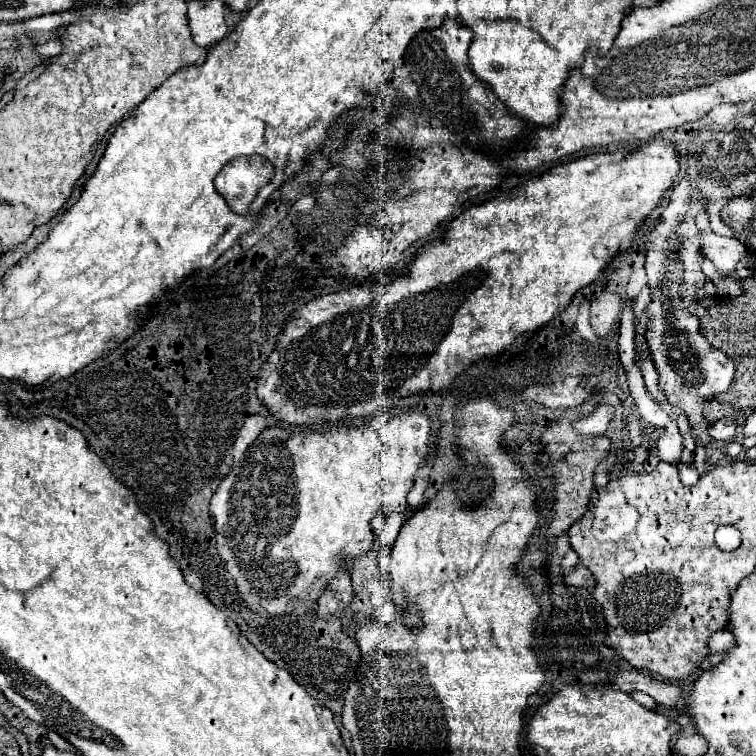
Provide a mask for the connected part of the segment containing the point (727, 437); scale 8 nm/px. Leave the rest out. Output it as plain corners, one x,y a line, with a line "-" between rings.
723,417
711,424
711,438
715,442
730,442
737,433
737,423
731,417

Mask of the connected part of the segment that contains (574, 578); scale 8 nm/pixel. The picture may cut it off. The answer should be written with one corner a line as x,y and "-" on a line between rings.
581,564
575,566
569,574
565,574
563,576
563,582
565,584
571,584
571,586
585,586
589,590
595,588
595,578
593,578
591,570
589,568
581,568

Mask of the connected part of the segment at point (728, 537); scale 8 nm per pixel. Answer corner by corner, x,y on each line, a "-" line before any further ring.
721,526
715,532
715,542
720,550
730,552
739,547
741,543
741,533
733,526

